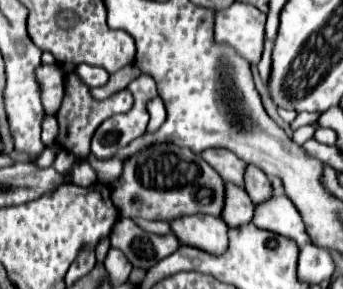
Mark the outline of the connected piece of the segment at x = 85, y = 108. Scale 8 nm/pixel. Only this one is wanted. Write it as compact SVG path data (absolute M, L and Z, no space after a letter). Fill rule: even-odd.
M74 72L64 75L64 89L66 89L66 95L64 95L62 107L58 109L58 115L56 115L58 123L60 123L60 135L58 135L56 141L62 147L66 147L68 151L72 151L76 157L86 157L90 154L88 151L76 152L76 149L88 149L94 131L98 129L98 125L102 121L106 121L108 117L112 117L116 113L128 113L132 109L132 105L134 105L130 91L118 91L118 93L114 93L112 97L108 97L104 101L92 99L90 93L88 93L88 87L76 79Z

